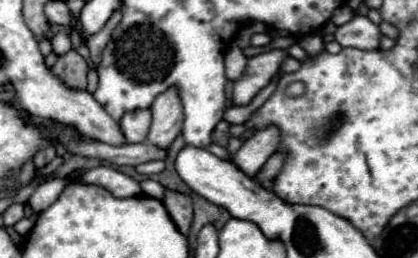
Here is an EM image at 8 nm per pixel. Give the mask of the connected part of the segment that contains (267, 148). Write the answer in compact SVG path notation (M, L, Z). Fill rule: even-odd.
M261 128L233 154L233 162L247 176L255 176L275 152L275 144L279 144L279 128Z

